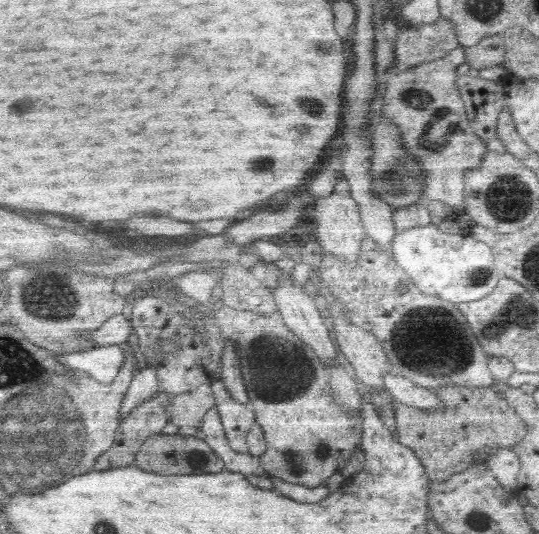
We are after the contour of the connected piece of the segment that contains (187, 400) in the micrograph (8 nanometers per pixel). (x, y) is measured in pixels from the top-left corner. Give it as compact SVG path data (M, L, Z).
M203 382L193 392L185 392L174 396L166 410L169 411L169 423L182 426L193 425L201 429L202 418L214 404L214 392L210 383Z

